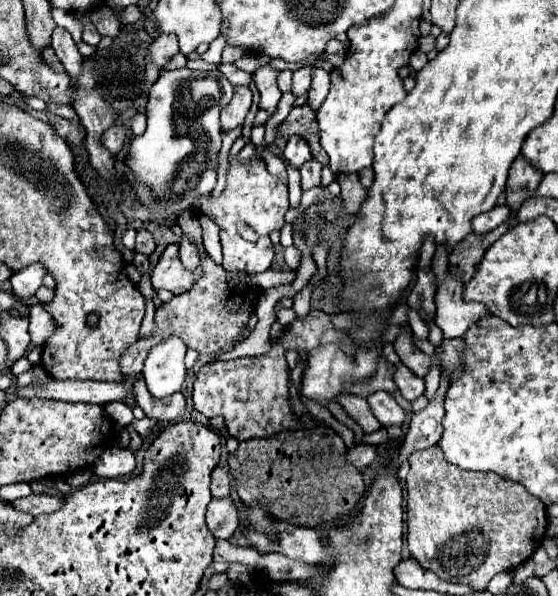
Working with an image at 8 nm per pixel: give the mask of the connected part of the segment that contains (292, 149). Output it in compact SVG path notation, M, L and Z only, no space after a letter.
M300 136L290 138L286 148L284 148L284 158L288 160L288 164L292 168L300 168L304 162L308 162L312 158L312 154L310 154L310 148L308 148L306 140L300 138Z

